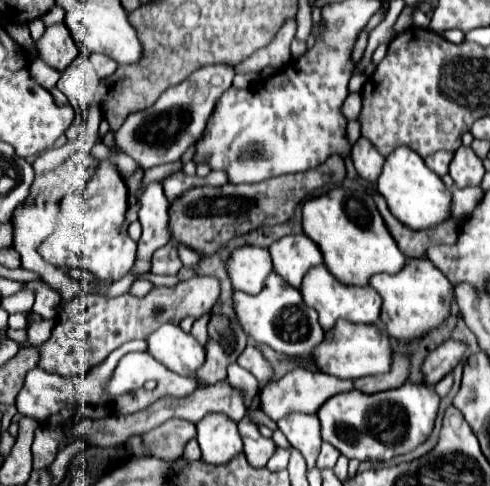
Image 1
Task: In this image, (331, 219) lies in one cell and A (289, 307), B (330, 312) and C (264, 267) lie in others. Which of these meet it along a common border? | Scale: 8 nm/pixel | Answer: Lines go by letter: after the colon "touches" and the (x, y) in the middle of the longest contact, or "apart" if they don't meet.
A: apart
B: touches (338, 280)
C: apart

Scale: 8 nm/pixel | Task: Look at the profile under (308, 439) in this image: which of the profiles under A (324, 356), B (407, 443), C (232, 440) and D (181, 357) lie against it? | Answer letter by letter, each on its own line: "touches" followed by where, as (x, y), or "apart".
A: apart
B: touches (319, 427)
C: apart
D: apart

